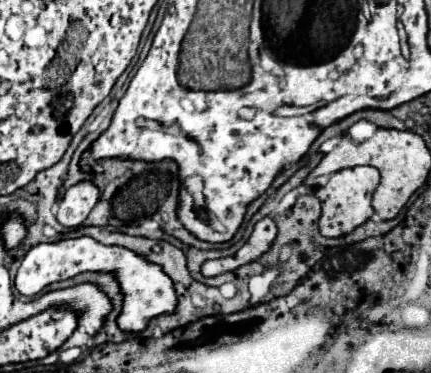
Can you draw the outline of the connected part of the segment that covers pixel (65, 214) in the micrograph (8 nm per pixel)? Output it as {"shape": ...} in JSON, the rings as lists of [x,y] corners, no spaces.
{"shape":[[[81,182],[81,184],[69,188],[58,203],[56,218],[59,220],[59,224],[63,224],[67,228],[81,226],[83,220],[93,210],[93,206],[97,204],[97,200],[99,200],[99,190],[91,182]]]}

